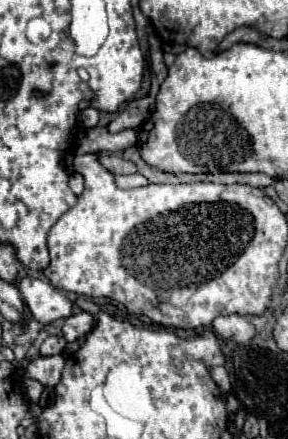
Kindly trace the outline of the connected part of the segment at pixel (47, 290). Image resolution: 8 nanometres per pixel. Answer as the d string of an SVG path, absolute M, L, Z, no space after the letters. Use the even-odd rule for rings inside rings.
M25 276L17 280L17 288L31 316L41 324L49 324L57 318L67 318L73 314L73 302L55 292L45 280Z

